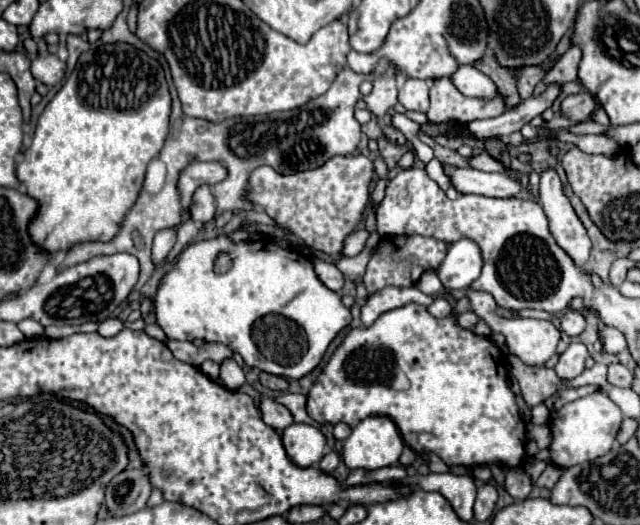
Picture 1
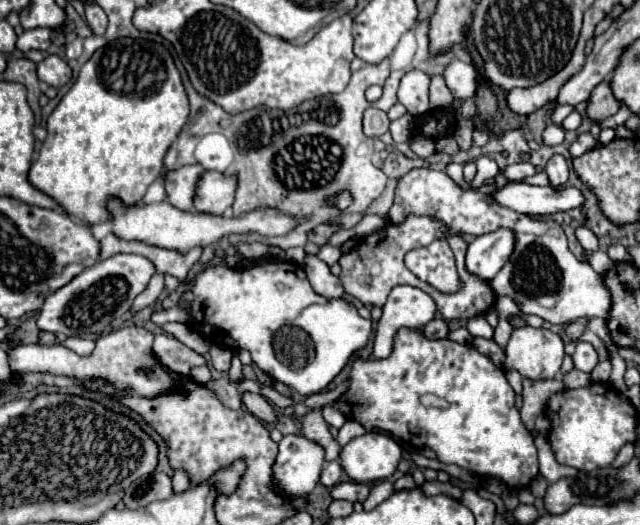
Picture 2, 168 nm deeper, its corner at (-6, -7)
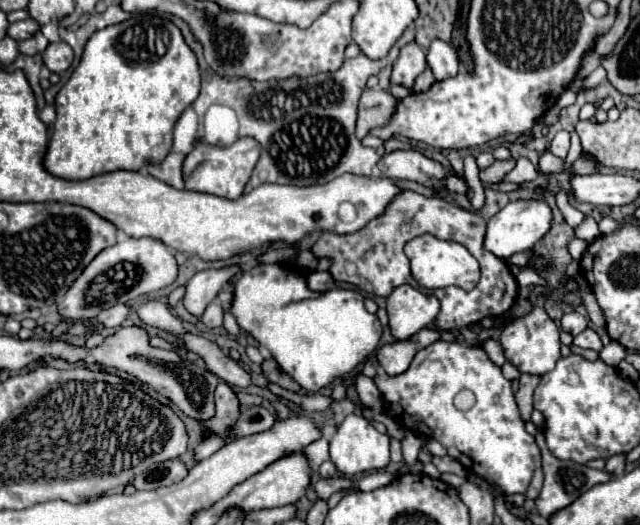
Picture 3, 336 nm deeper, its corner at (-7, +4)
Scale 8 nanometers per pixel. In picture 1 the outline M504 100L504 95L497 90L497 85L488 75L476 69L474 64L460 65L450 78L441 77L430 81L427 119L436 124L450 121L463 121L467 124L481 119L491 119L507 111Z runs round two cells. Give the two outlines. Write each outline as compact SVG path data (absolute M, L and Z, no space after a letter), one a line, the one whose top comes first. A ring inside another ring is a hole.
M474 64L458 66L449 78L459 93L466 97L492 98L495 97L497 85L494 81L476 69Z
M441 77L430 81L427 119L436 124L450 121L467 124L491 119L507 111L504 100L504 95L498 90L492 98L466 97L459 93L448 77Z

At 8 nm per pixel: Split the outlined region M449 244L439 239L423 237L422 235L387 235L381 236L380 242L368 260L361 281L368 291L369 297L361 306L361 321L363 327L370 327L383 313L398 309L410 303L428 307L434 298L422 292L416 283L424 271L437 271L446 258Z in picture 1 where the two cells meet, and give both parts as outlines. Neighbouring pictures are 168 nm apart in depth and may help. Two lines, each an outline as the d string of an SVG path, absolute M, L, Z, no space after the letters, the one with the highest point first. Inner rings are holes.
M387 235L381 236L380 242L368 260L361 281L369 295L376 293L388 285L412 287L418 283L424 271L437 271L446 258L449 244L439 239L422 235Z
M388 285L369 295L367 301L361 306L361 321L363 327L370 327L378 320L383 313L398 309L410 303L428 307L433 303L434 298L422 292L418 287L400 287Z

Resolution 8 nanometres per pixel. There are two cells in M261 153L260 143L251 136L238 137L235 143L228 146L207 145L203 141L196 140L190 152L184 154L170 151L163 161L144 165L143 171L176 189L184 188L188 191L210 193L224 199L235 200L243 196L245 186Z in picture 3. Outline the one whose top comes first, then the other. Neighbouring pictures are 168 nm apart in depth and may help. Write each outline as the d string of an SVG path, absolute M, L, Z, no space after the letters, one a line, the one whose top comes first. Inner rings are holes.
M251 136L238 137L235 143L228 146L207 145L196 140L182 165L184 189L218 195L224 199L238 199L243 196L261 153L260 143Z
M170 151L163 161L144 165L143 171L158 180L165 181L165 184L172 185L173 188L183 189L182 165L185 156L184 153Z

